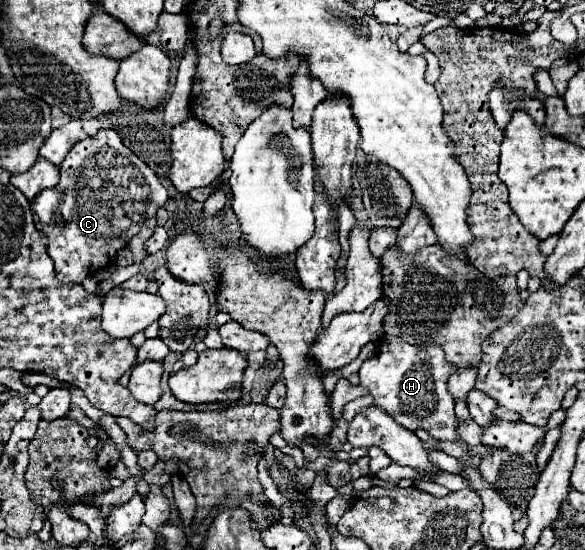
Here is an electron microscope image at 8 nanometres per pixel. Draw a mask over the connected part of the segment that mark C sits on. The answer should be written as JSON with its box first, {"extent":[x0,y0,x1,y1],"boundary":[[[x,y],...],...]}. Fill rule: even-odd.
{"extent":[32,130,166,284],"boundary":[[[100,130],[96,136],[76,144],[60,164],[60,182],[32,200],[36,228],[48,236],[48,256],[56,264],[56,278],[60,282],[82,284],[86,276],[112,264],[116,252],[126,248],[130,238],[140,232],[144,220],[156,216],[166,198],[166,188],[158,182],[154,170],[128,150],[114,130]]]}

